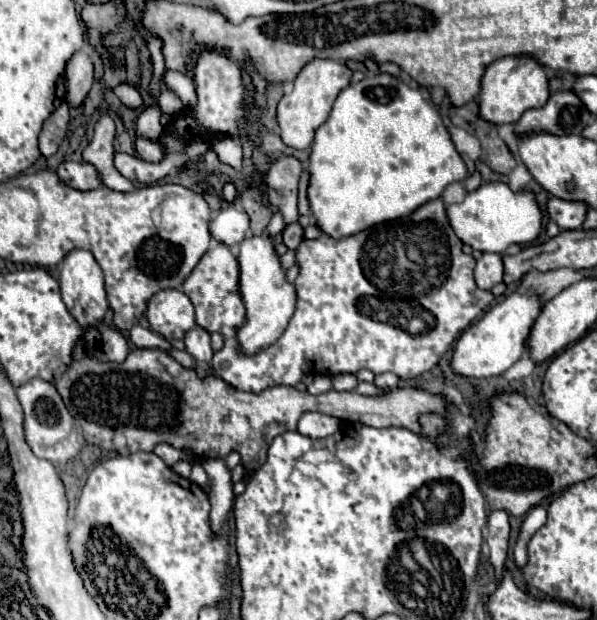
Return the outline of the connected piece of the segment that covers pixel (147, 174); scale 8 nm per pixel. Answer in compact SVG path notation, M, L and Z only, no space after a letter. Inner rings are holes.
M197 142L187 146L187 152L177 152L177 154L167 154L161 162L153 164L153 162L145 162L137 156L129 156L123 152L115 154L115 168L129 178L131 182L141 182L141 184L155 184L161 178L165 178L171 168L181 168L187 164L197 164L199 158L207 152L207 144L205 142Z

